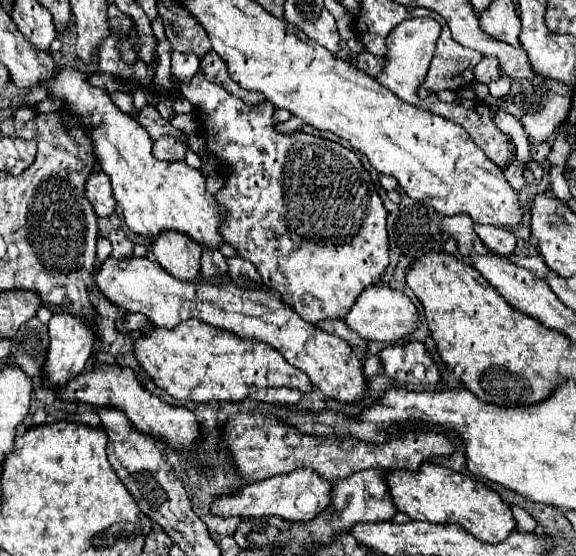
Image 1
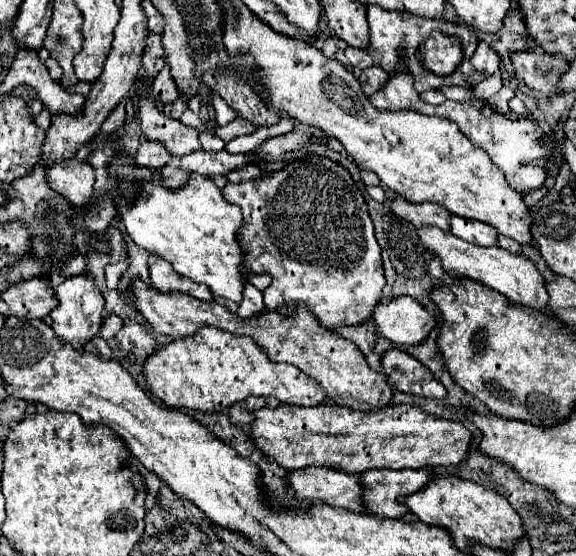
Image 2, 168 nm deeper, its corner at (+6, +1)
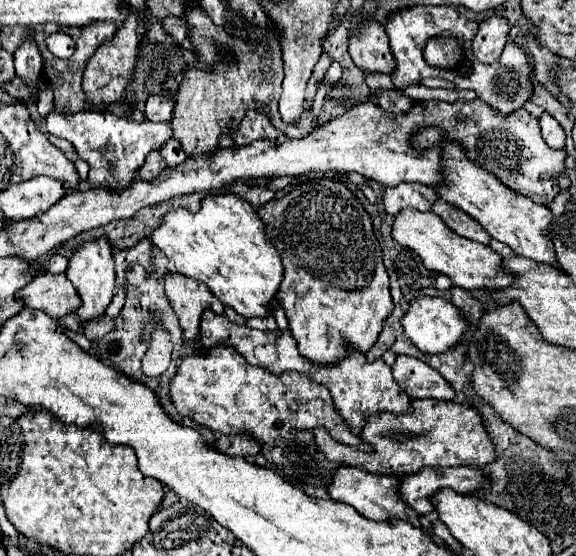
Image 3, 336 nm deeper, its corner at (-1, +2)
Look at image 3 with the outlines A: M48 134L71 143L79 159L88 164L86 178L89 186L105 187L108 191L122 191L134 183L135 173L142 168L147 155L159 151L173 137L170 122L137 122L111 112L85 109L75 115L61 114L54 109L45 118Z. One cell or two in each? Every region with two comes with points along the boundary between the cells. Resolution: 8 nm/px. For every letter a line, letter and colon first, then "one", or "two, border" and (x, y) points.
A: one

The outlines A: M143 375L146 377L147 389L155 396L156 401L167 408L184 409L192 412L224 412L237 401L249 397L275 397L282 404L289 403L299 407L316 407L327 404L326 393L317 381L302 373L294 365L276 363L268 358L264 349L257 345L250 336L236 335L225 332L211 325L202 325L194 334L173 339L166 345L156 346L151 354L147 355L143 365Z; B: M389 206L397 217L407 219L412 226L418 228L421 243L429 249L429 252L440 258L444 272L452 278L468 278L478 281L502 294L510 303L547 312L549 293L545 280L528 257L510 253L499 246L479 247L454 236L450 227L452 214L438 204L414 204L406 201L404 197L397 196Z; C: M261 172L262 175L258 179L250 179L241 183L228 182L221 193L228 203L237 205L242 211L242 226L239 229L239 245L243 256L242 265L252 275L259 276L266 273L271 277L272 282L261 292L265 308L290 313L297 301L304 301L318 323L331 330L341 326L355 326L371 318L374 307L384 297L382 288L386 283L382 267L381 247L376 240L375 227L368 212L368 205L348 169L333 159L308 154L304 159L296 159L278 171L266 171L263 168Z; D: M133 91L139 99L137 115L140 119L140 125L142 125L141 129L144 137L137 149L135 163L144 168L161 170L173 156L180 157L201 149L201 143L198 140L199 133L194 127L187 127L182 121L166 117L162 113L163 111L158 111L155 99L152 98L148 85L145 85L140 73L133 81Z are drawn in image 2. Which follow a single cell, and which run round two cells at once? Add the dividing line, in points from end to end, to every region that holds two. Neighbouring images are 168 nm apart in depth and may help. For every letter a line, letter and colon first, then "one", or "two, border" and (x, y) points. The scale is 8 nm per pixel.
A: one
B: two, border (418, 228), (434, 225), (450, 232)
C: one
D: two, border (144, 138), (158, 140), (172, 156)

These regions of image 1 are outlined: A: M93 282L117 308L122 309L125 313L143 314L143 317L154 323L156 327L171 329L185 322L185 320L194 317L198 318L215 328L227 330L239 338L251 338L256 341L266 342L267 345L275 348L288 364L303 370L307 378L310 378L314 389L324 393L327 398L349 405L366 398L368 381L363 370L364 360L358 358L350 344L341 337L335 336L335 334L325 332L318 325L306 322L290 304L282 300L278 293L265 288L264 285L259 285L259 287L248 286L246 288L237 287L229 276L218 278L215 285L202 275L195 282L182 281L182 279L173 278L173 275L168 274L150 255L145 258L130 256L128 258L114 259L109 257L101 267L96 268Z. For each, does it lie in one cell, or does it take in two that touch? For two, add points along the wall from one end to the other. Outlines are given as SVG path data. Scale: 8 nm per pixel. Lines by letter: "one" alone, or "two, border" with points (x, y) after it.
A: one

